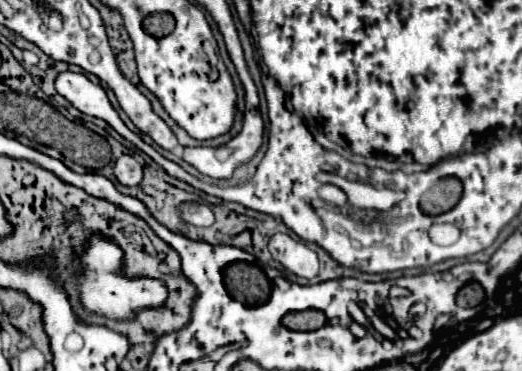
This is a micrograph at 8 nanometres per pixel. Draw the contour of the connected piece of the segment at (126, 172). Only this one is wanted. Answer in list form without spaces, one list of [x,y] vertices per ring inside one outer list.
[[[120,156],[114,164],[114,176],[124,186],[138,186],[142,182],[142,166],[132,156]]]

